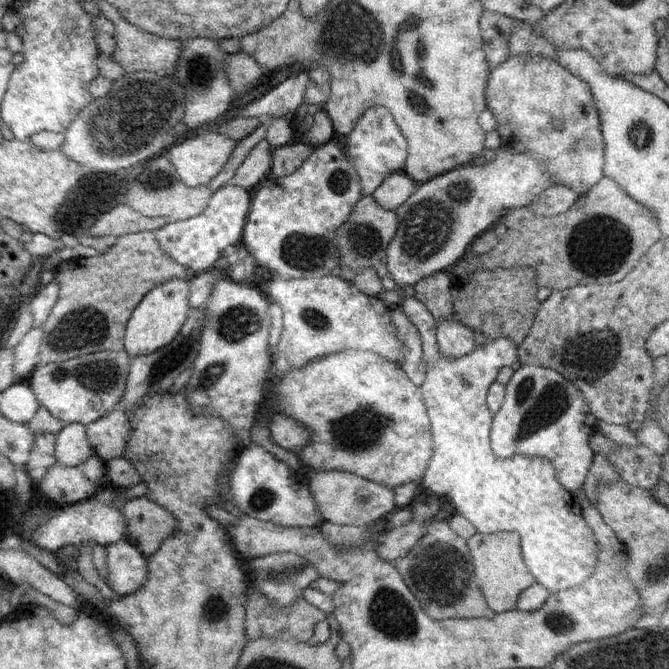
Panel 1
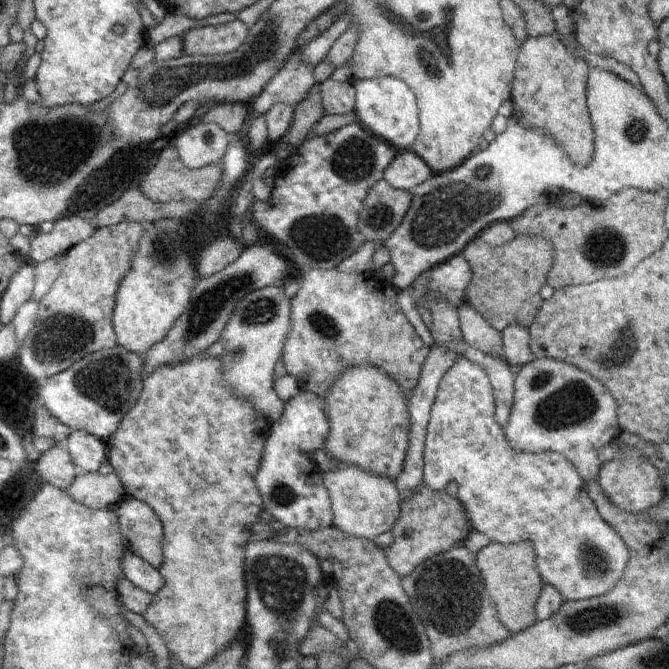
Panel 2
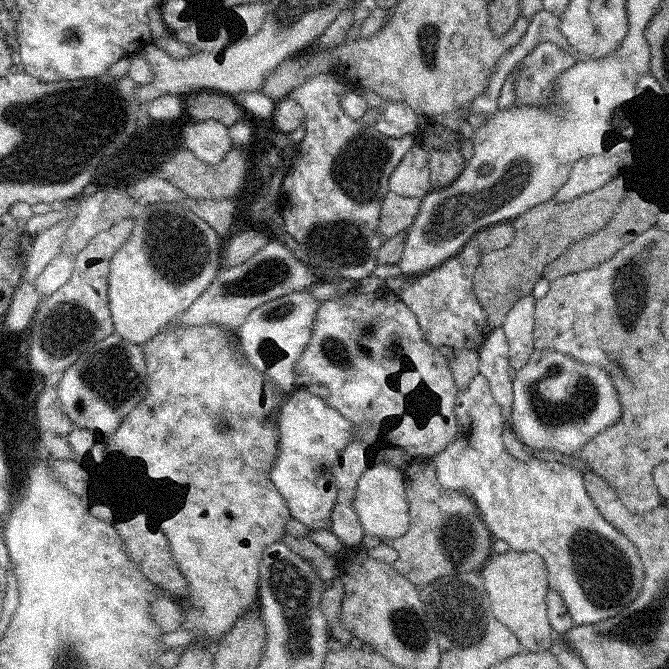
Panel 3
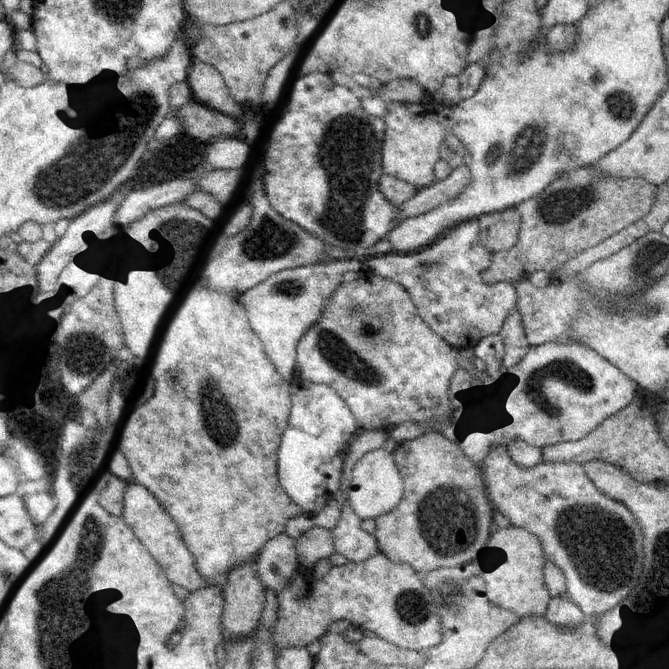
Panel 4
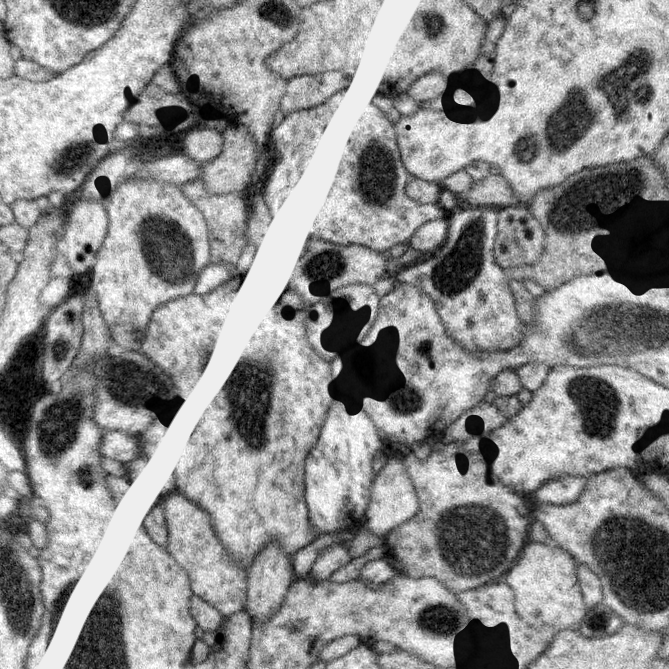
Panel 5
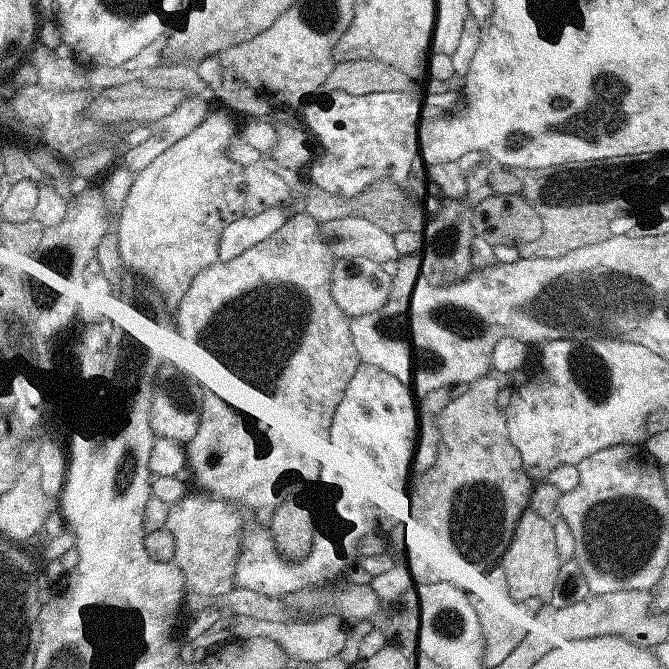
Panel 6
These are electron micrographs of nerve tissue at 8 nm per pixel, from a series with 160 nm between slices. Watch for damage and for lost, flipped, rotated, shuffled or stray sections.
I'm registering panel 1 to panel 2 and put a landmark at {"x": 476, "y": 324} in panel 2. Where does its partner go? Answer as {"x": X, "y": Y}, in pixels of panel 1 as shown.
{"x": 474, "y": 328}

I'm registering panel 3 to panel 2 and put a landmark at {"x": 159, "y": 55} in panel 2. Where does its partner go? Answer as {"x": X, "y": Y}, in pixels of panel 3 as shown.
{"x": 156, "y": 44}

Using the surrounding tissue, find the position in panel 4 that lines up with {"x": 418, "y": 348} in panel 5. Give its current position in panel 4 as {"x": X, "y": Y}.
{"x": 406, "y": 330}

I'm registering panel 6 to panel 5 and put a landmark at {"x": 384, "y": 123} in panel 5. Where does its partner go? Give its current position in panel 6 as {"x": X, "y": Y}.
{"x": 397, "y": 109}

